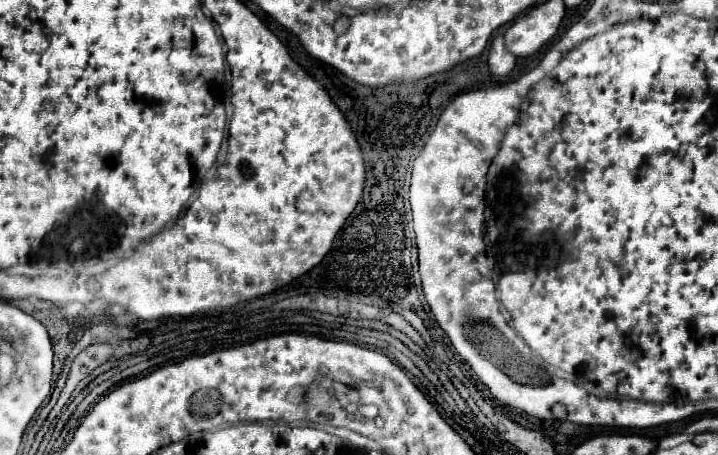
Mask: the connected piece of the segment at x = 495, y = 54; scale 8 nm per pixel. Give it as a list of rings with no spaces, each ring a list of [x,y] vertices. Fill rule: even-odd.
[[[494,36],[488,52],[488,66],[490,72],[496,76],[508,76],[508,72],[514,68],[516,56],[506,48],[504,36]]]

